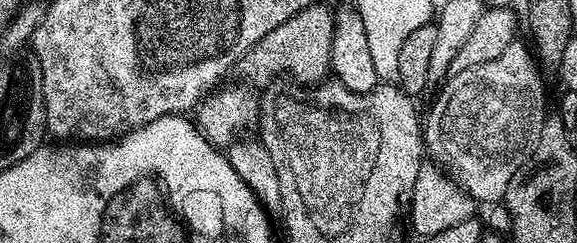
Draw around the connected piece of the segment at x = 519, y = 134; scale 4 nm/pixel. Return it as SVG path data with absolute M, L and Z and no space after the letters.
M516 42L509 45L498 58L448 75L442 85L444 88L439 92L439 101L432 106L428 116L426 113L422 125L426 155L441 166L472 200L502 201L513 174L517 174L517 170L533 154L537 138L541 138L541 126L549 115L543 82L539 76L541 77L541 72L532 49L528 45L526 48L522 42Z

